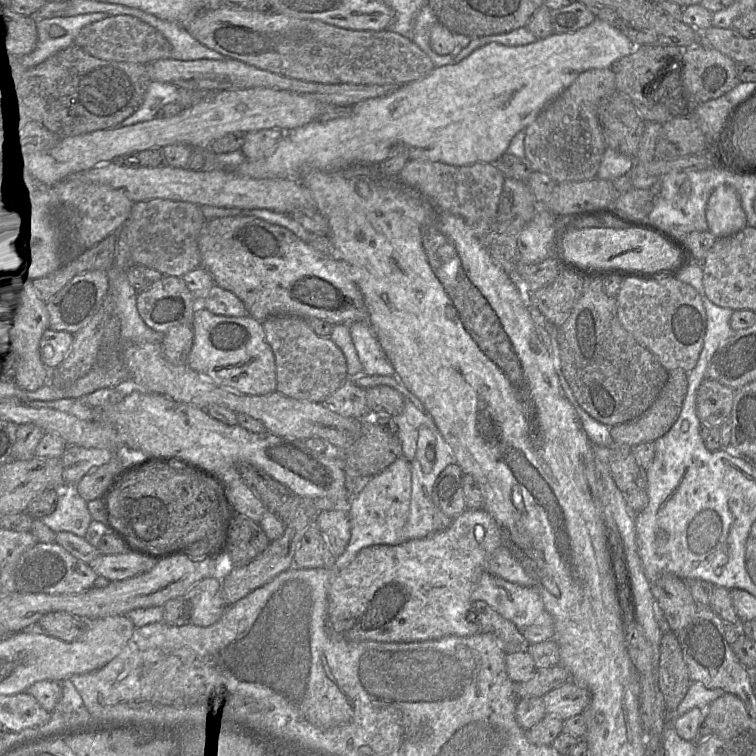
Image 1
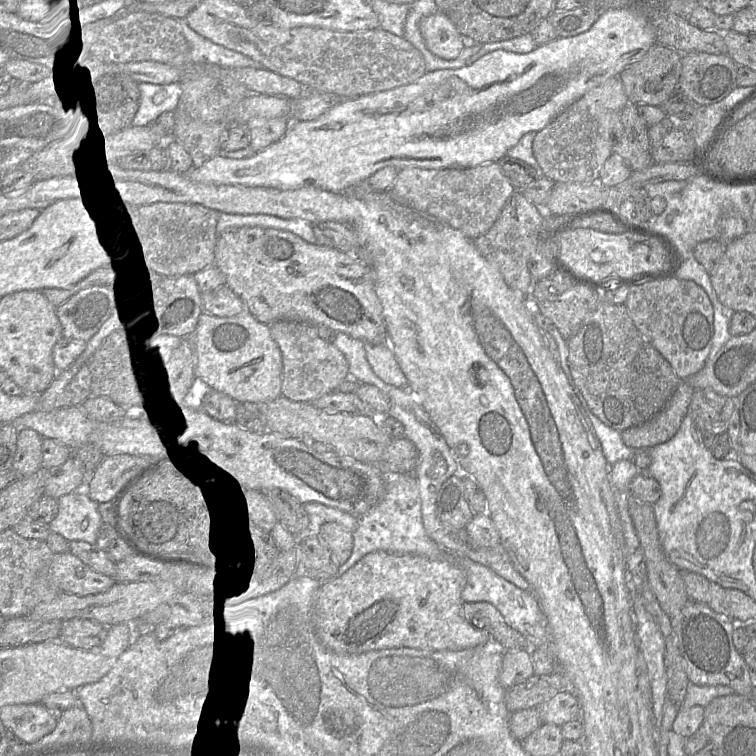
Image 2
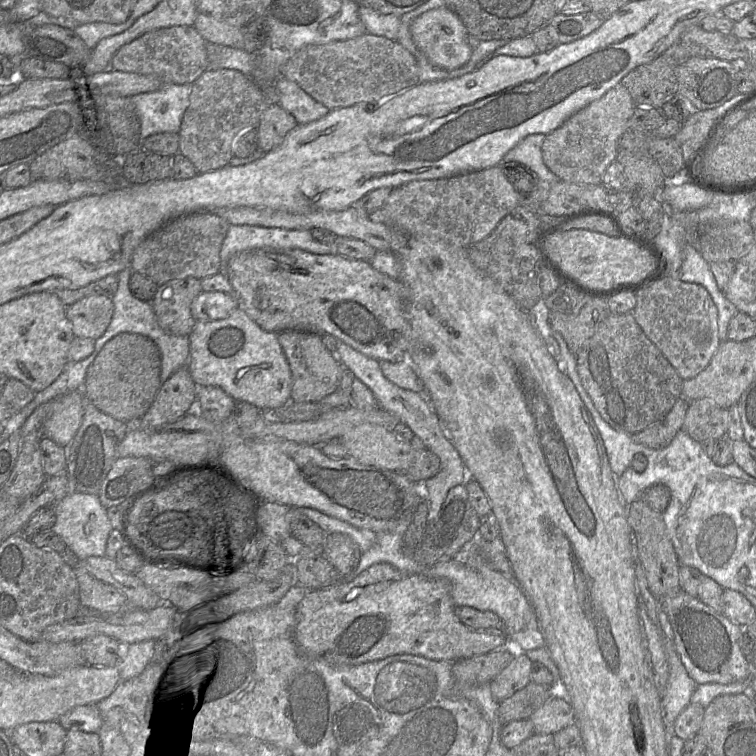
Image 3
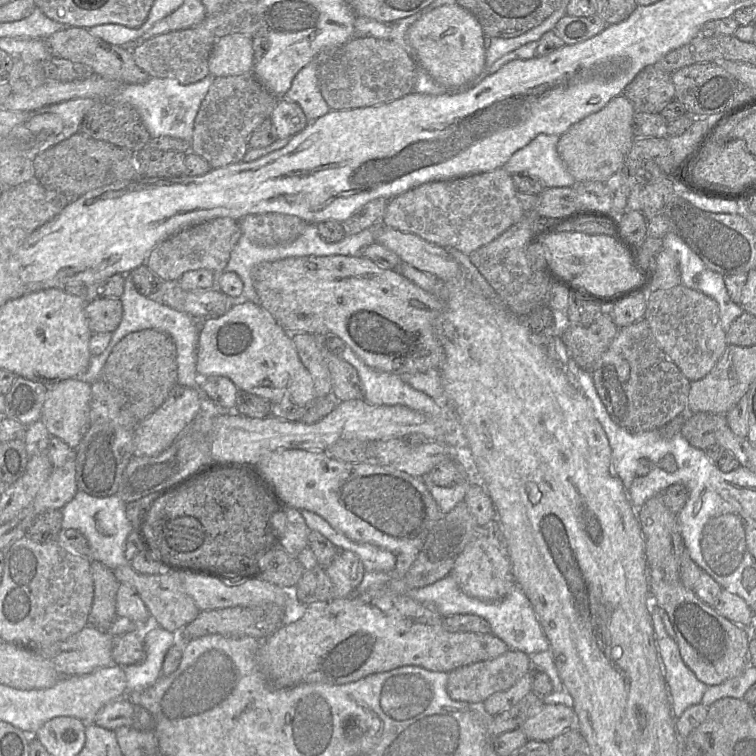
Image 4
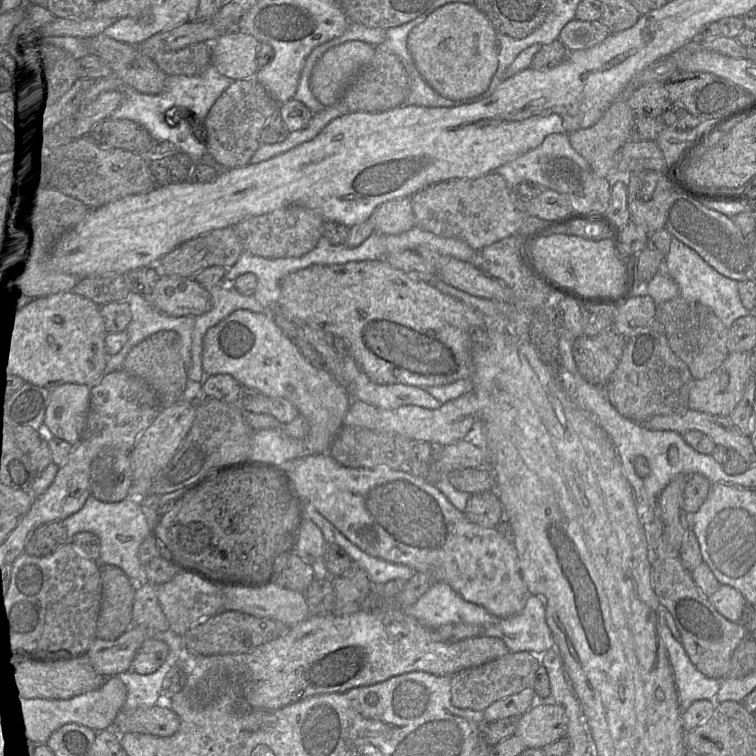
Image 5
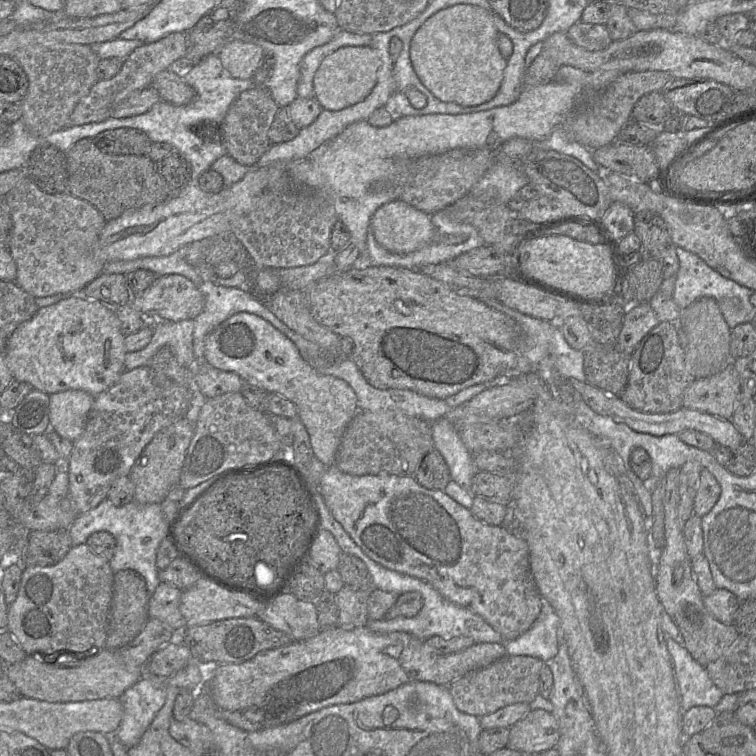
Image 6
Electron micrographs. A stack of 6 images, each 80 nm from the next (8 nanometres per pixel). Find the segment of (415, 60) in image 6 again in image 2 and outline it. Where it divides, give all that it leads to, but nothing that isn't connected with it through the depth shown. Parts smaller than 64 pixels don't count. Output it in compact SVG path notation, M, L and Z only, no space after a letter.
M441 12L423 19L420 30L427 48L442 59L453 60L464 49L456 26Z

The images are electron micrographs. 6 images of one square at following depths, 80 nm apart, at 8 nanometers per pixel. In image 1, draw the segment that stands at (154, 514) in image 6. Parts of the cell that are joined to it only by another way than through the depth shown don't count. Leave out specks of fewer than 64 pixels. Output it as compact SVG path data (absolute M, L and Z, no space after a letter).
M74 486L57 489L57 506L53 513L40 520L55 533L70 532L85 537L92 522L87 501L83 499Z

